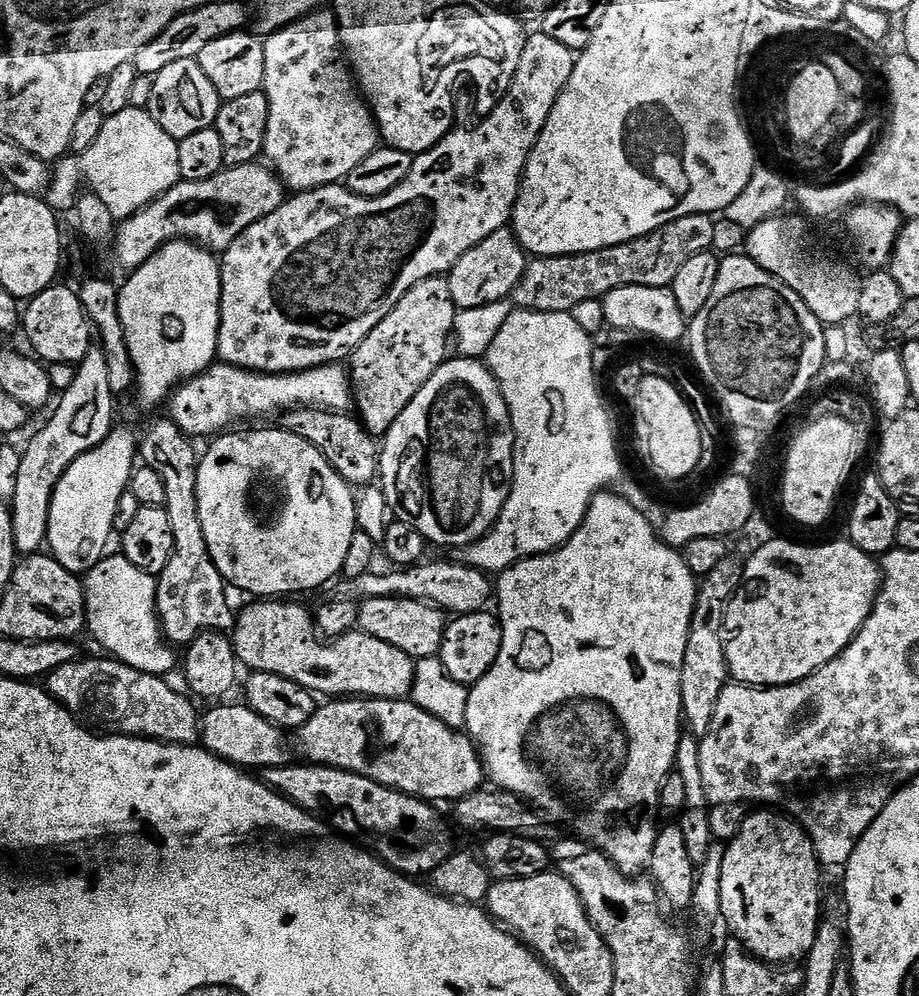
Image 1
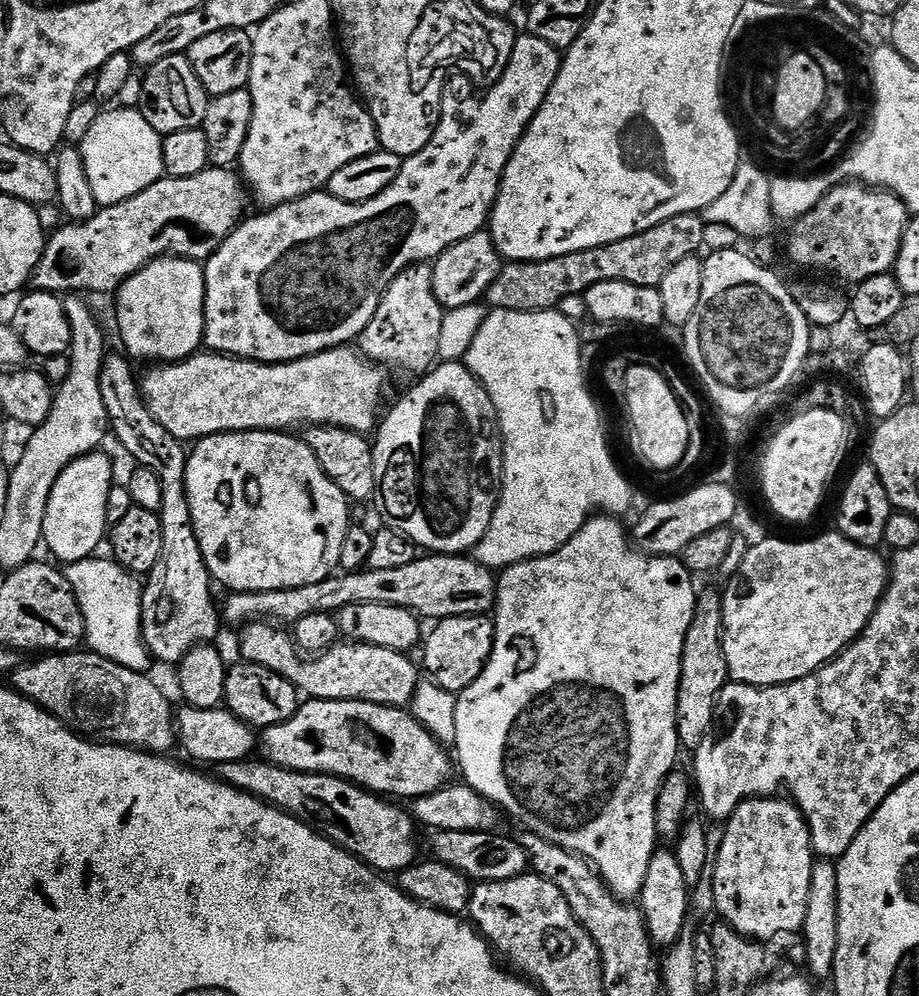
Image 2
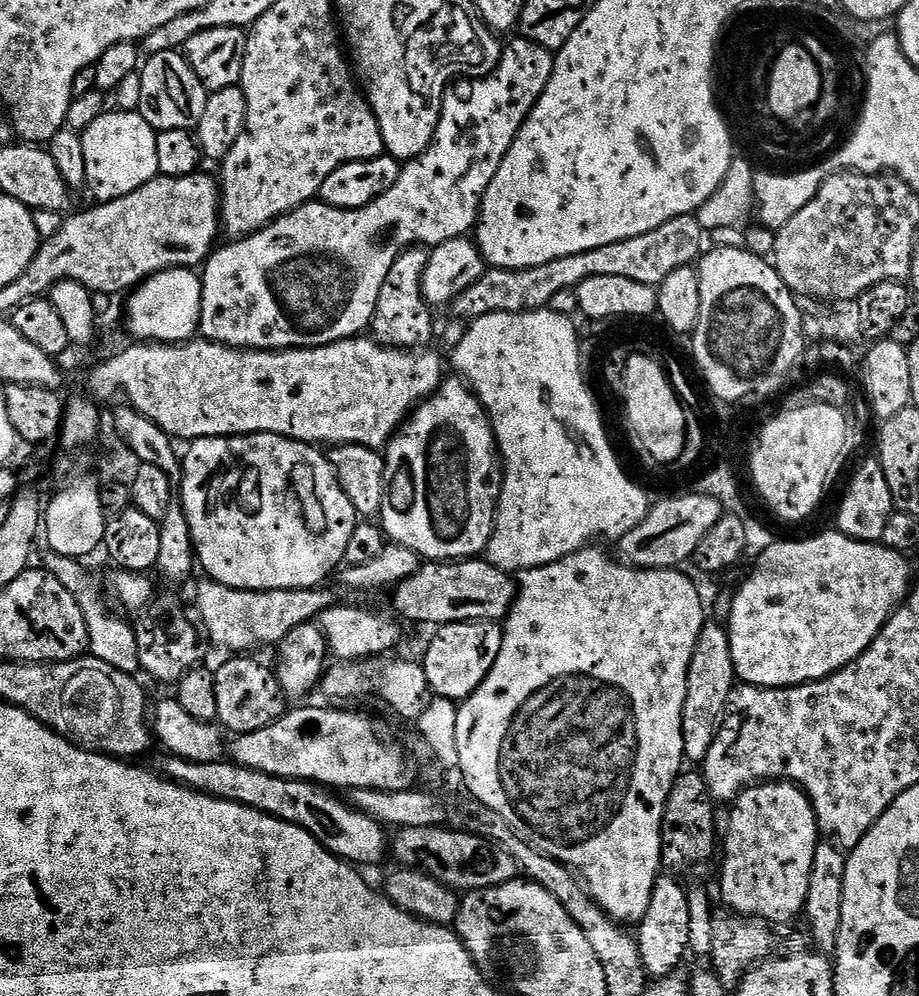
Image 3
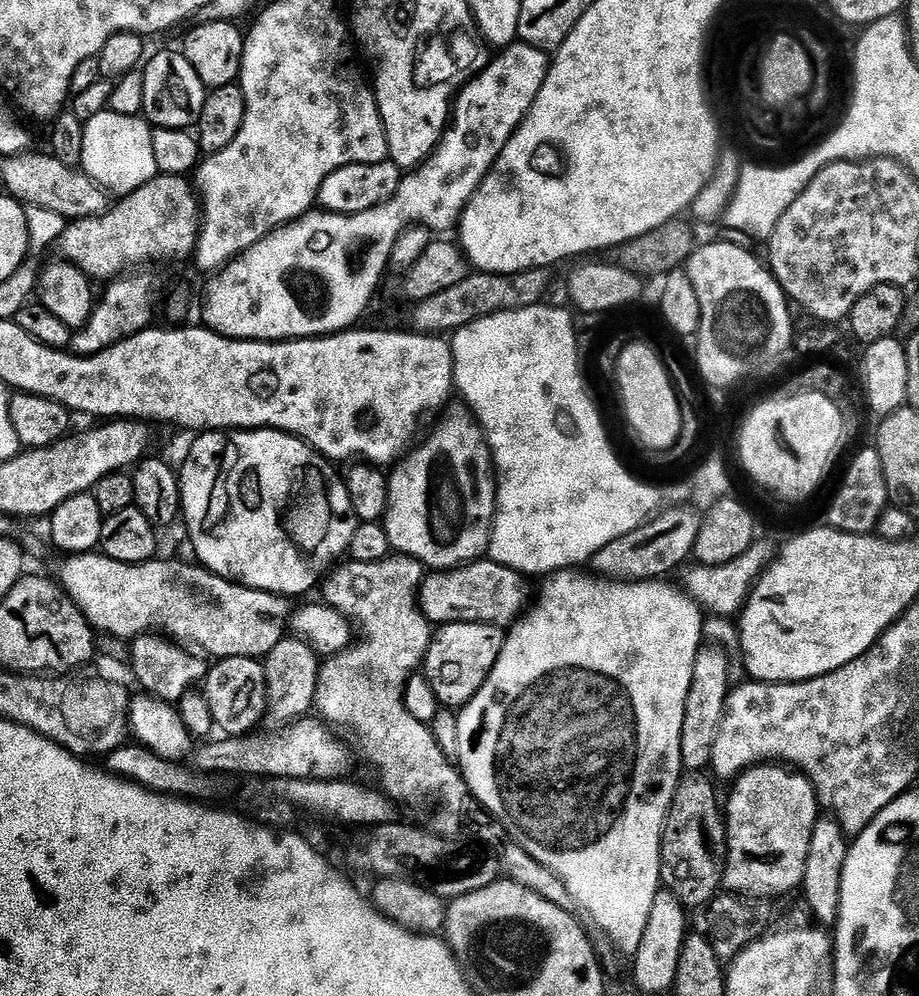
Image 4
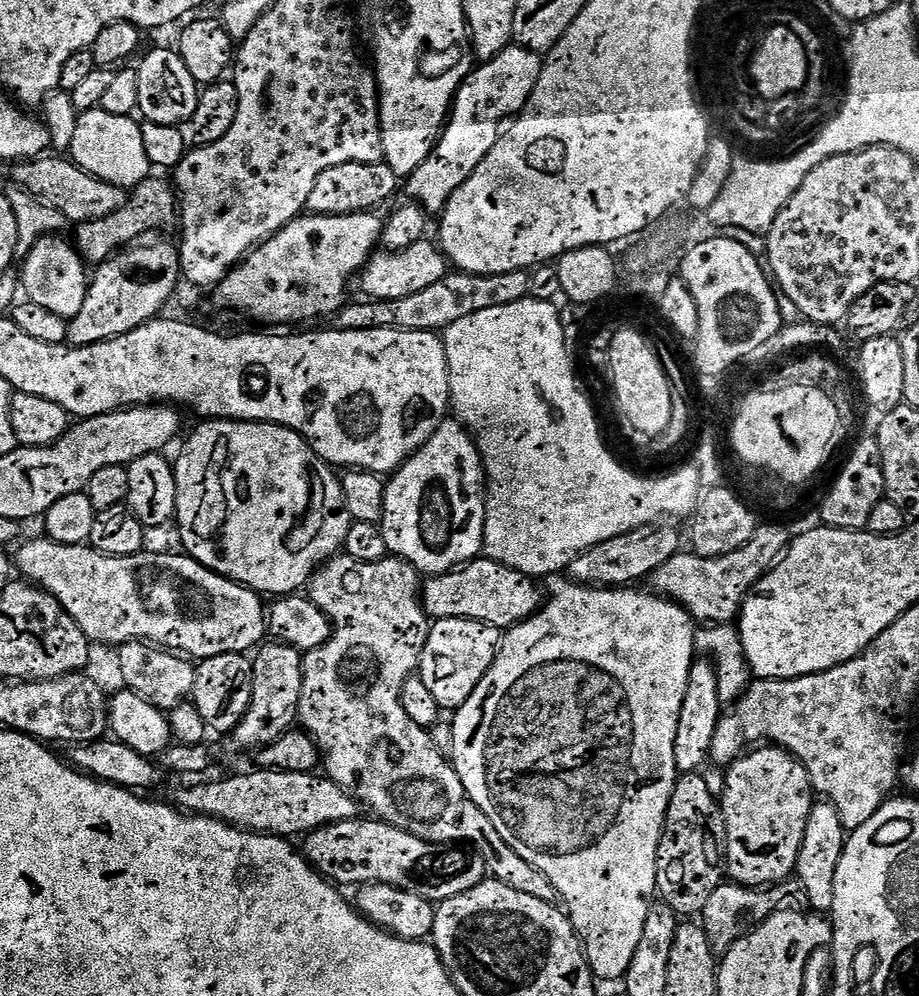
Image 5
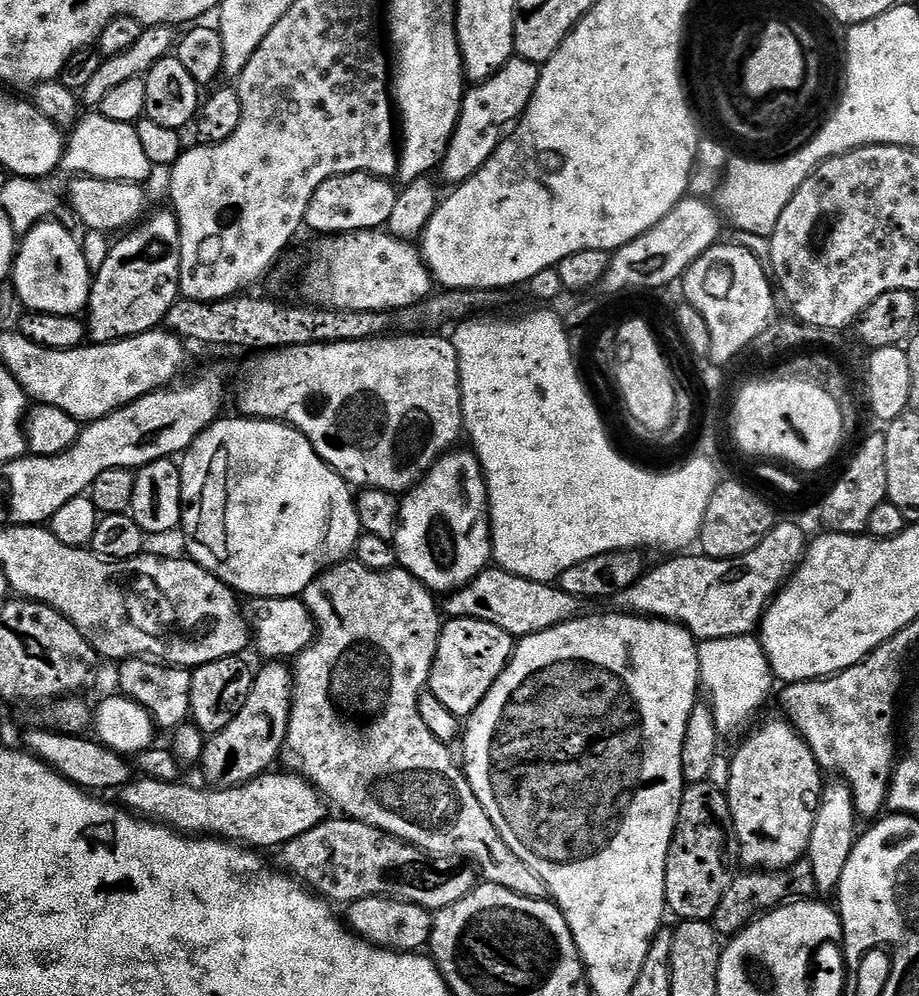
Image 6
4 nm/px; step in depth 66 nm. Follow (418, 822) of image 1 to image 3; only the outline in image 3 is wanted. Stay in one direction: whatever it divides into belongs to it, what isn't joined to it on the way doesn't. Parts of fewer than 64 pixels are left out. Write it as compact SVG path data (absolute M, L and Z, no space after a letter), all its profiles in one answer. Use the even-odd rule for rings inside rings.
M163 754L156 756L150 763L151 771L165 780L173 780L175 784L183 784L196 792L204 792L208 796L222 798L230 802L238 802L242 806L250 806L259 812L270 814L279 820L290 822L302 830L306 830L326 850L330 850L341 860L353 866L364 864L380 864L390 852L390 836L385 825L359 812L347 799L339 800L335 791L329 790L311 780L287 780L274 774L266 774L262 770L250 770L250 766L242 766L225 758L214 762L190 762L181 756Z

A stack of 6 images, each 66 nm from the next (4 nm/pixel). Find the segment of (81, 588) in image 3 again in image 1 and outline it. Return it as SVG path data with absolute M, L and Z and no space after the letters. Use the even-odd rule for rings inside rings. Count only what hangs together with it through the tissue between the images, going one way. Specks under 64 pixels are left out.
M122 554L112 555L105 555L82 576L87 631L92 631L93 638L108 651L105 653L111 659L121 660L126 666L151 676L167 677L168 672L175 668L177 671L178 652L160 630L160 615L156 613L157 577L138 570Z

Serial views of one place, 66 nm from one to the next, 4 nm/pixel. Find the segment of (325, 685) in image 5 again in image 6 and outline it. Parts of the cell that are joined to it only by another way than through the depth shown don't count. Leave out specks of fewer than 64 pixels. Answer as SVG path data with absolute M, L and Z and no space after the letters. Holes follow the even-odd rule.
M341 562L325 568L316 579L310 582L310 586L302 593L304 604L310 610L310 614L316 623L316 638L307 649L295 657L294 675L292 677L292 708L289 710L288 733L285 736L282 751L282 764L285 769L304 777L308 783L316 787L317 792L337 813L345 817L366 822L375 828L381 828L390 836L396 836L400 840L413 844L416 848L428 853L433 858L455 858L460 862L467 862L478 869L479 875L489 884L497 884L506 890L514 890L514 894L522 894L526 898L543 900L548 896L548 887L502 842L494 822L486 814L482 802L474 794L468 777L464 775L464 769L459 763L452 761L449 745L443 744L430 730L426 730L426 722L422 722L422 714L418 714L418 698L421 692L428 687L428 679L431 674L431 666L435 660L436 644L439 642L442 625L442 612L438 607L438 600L429 592L421 580L414 578L399 566L386 569L384 572L375 572L357 562Z

